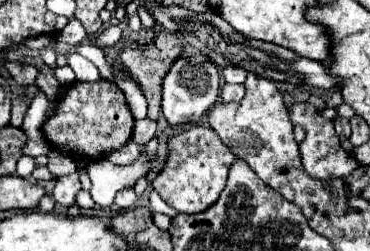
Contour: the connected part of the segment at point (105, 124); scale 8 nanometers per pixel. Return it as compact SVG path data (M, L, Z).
M75 82L63 90L63 96L57 100L55 114L43 126L43 134L57 150L67 152L73 158L85 158L89 162L125 146L125 142L131 140L133 122L135 120L129 112L125 94L113 82Z

